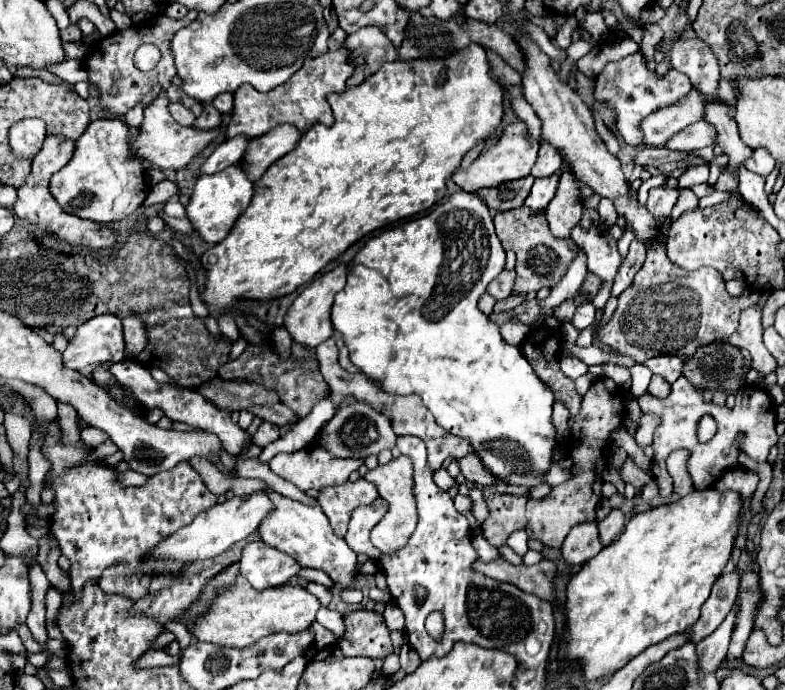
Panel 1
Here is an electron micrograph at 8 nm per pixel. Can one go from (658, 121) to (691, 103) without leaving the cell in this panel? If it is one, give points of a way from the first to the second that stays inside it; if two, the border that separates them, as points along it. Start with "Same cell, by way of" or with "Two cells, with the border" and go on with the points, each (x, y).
Same cell, by way of (675, 111)

